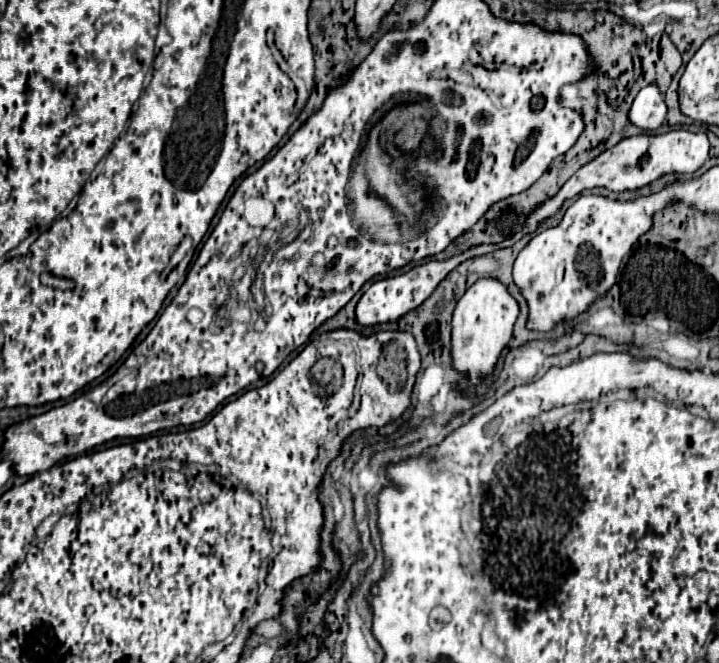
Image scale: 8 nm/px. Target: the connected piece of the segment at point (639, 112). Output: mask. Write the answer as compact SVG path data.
M645 86L629 108L629 122L641 130L657 130L667 114L665 96L657 86Z

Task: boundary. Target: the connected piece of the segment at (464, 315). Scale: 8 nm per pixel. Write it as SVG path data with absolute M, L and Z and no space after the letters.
M481 278L457 302L451 322L451 360L453 368L465 374L471 384L481 384L485 376L493 374L503 348L511 340L517 314L515 298L493 278Z

